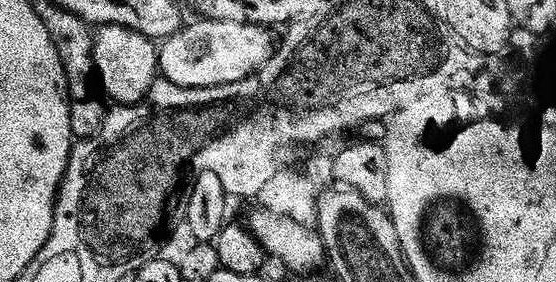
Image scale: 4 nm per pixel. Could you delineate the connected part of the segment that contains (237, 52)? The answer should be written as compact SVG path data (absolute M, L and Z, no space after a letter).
M206 17L196 18L196 23L188 22L182 31L176 35L171 35L168 39L162 40L159 47L159 70L162 78L169 80L170 83L176 83L182 87L220 87L221 85L233 85L237 81L245 81L250 75L255 75L260 69L271 60L271 56L277 50L277 39L270 35L266 26L257 23L238 23L237 21L221 21L220 19L208 19Z

